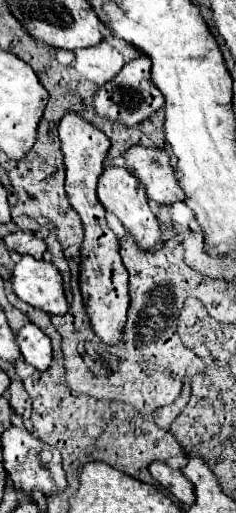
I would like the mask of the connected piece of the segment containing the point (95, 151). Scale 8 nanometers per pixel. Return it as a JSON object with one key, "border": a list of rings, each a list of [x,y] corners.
{"border":[[[68,111],[62,117],[58,131],[62,141],[64,161],[66,161],[66,195],[72,207],[78,211],[84,225],[84,245],[82,245],[82,263],[80,263],[82,299],[96,335],[104,343],[112,345],[120,341],[130,297],[128,297],[128,271],[118,253],[118,237],[106,225],[106,219],[104,219],[106,211],[96,197],[96,181],[104,171],[104,159],[110,149],[110,139],[104,135],[104,131],[88,123],[76,111]]]}

